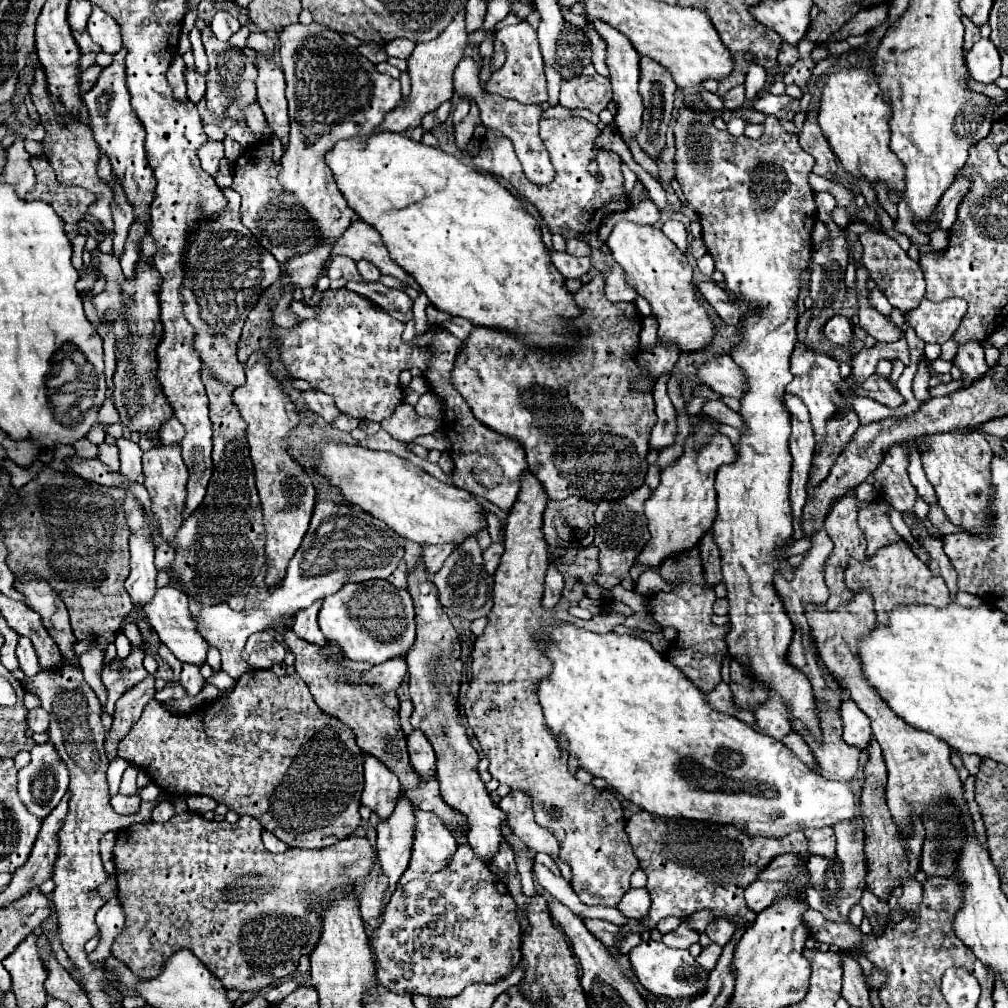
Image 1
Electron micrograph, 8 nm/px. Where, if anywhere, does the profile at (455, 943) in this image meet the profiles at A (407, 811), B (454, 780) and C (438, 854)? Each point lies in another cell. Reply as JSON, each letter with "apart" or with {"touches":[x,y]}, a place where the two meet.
{"A":{"touches":[391,894]},"B":{"touches":[481,859]},"C":{"touches":[432,874]}}

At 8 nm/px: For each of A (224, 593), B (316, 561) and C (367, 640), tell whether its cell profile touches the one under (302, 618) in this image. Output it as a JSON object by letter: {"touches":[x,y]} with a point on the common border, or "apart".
{"A":"apart","B":{"touches":[306,607]},"C":{"touches":[318,622]}}

